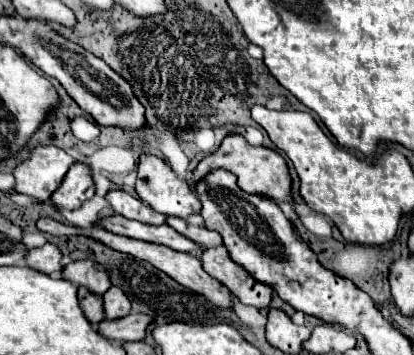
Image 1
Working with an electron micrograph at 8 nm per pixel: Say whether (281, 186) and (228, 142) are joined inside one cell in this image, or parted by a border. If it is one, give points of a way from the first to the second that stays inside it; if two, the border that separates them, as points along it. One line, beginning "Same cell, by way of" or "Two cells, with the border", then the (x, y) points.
Same cell, by way of (266, 175), (235, 142)

